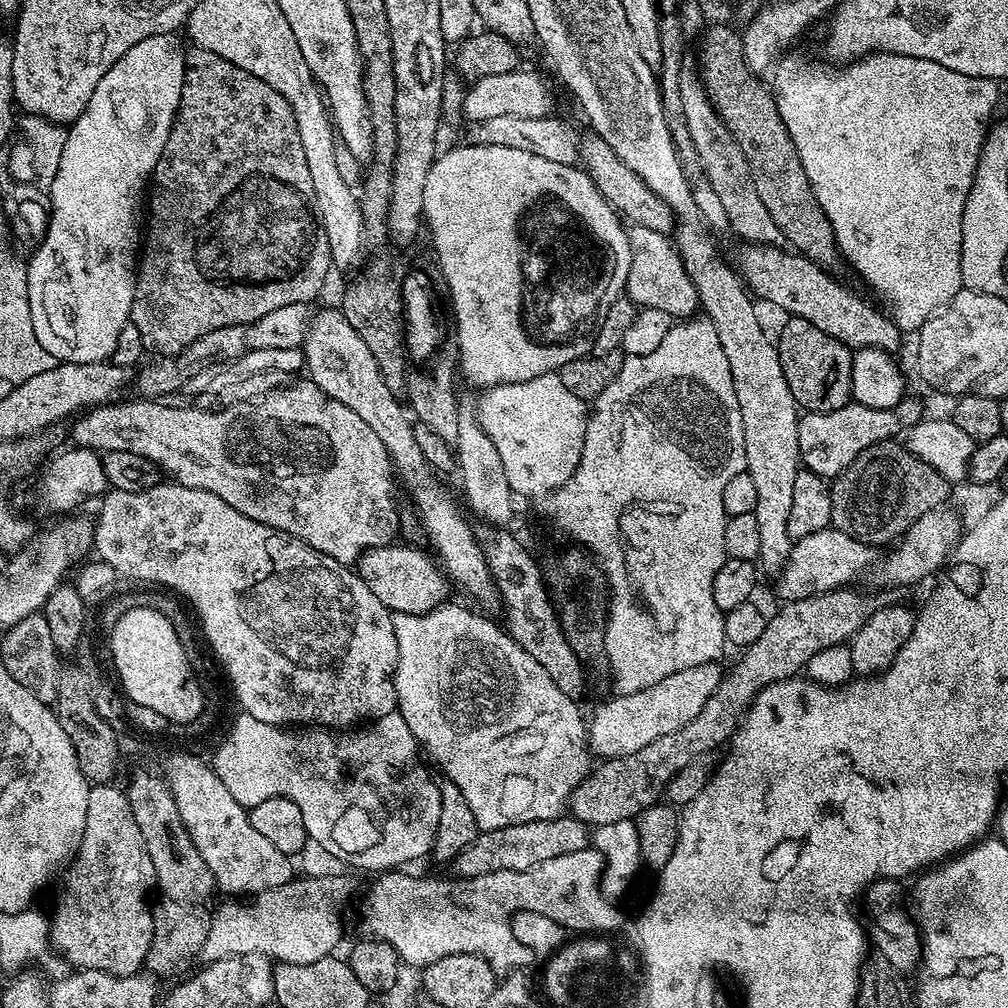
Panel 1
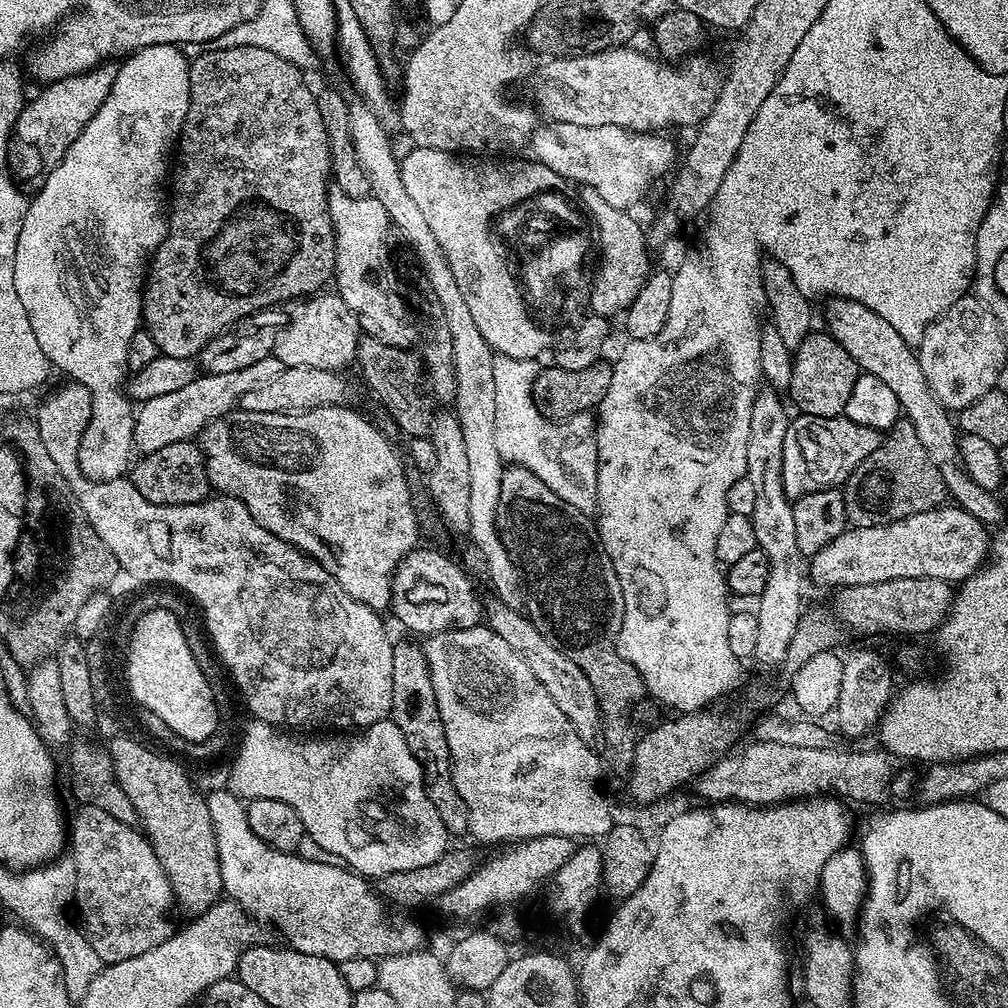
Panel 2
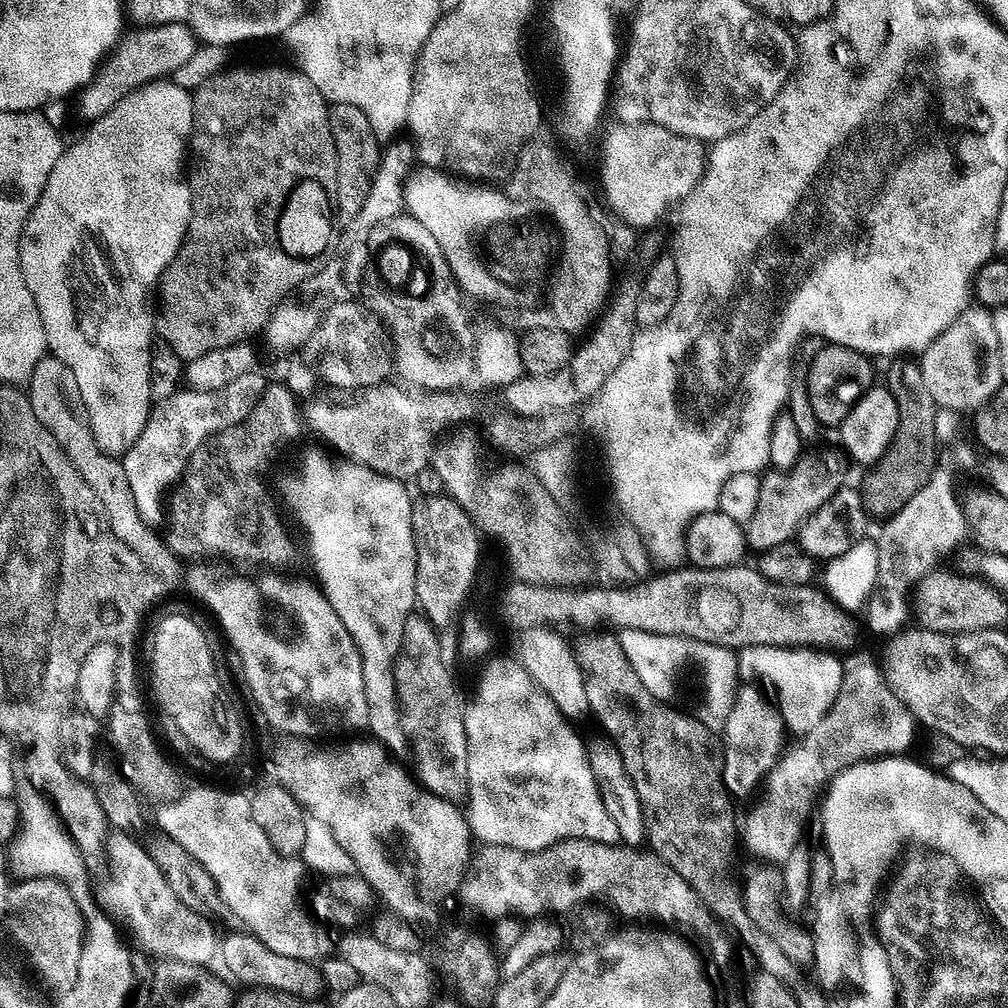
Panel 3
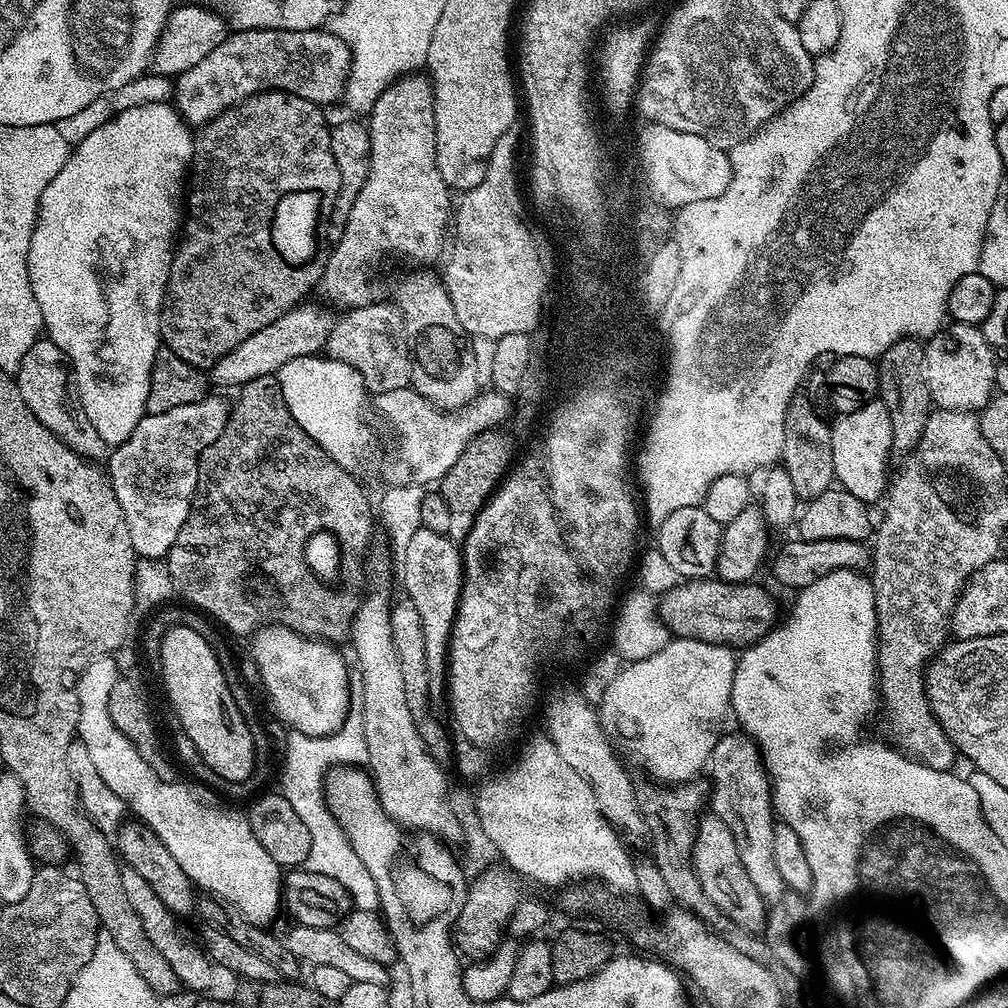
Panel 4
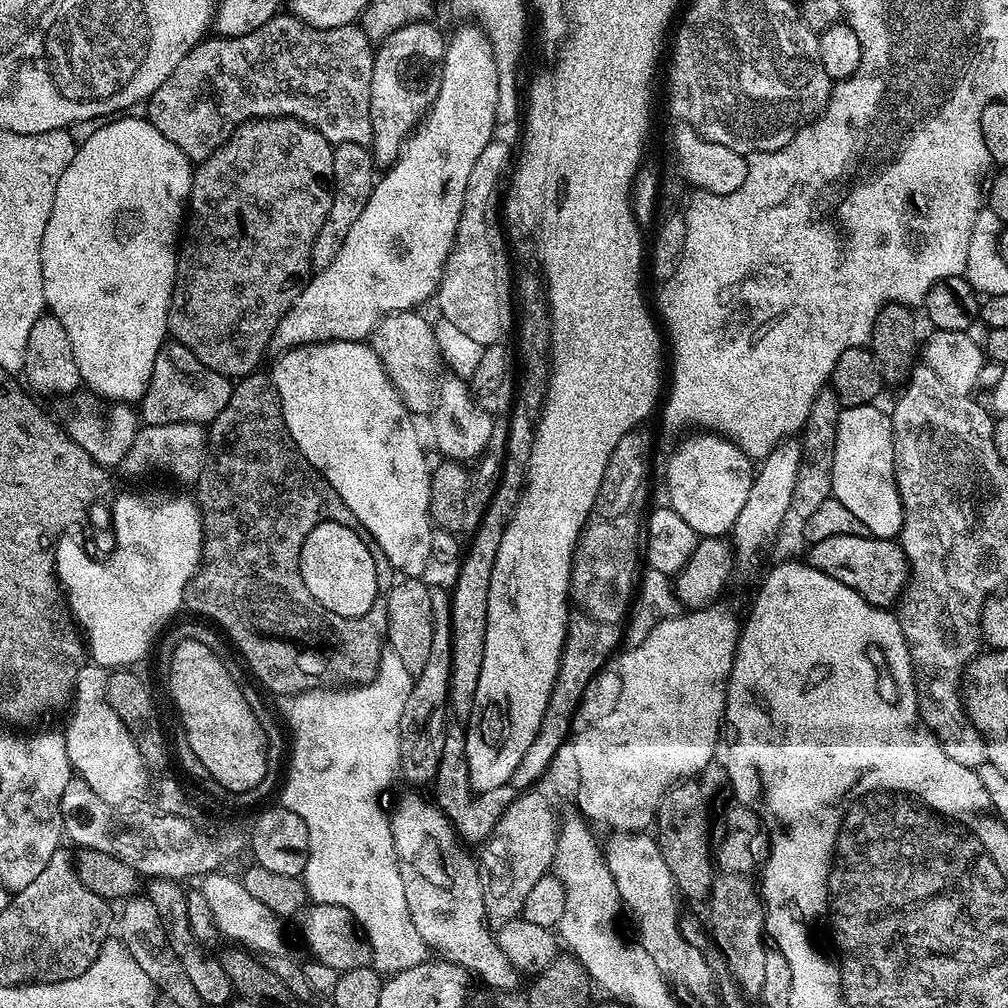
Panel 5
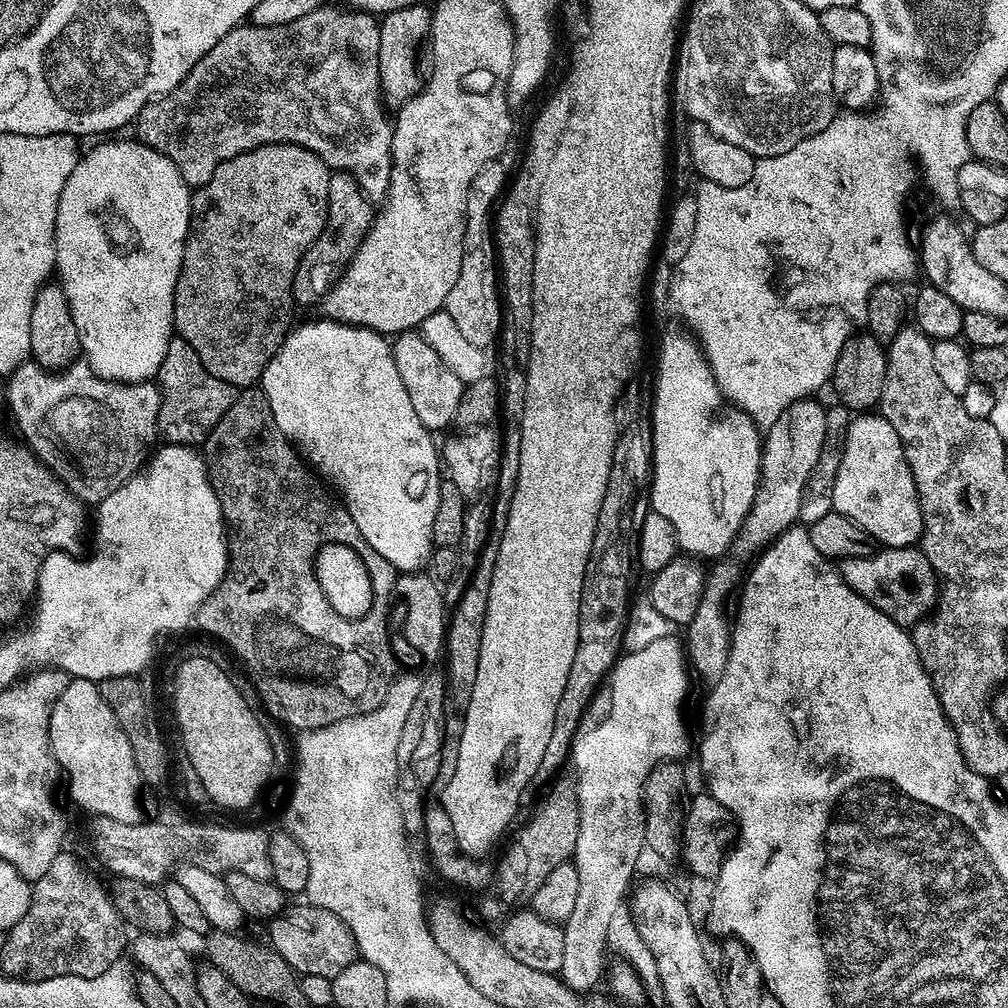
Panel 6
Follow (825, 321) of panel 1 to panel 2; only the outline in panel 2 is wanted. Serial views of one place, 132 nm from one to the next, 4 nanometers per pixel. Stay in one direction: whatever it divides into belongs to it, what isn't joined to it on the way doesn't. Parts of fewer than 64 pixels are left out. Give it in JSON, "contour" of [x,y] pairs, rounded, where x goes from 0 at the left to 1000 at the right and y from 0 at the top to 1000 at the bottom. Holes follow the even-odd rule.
{"contour":[[[832,296],[822,297],[820,301],[821,307],[818,308],[817,313],[821,316],[821,322],[819,322],[821,332],[828,335],[835,343],[835,347],[839,347],[839,351],[843,351],[843,355],[847,355],[847,359],[853,364],[854,370],[867,371],[867,375],[875,375],[875,379],[879,379],[879,383],[883,383],[887,395],[891,395],[894,410],[907,423],[912,437],[915,438],[915,442],[919,442],[919,450],[923,450],[923,458],[927,458],[927,462],[931,462],[931,466],[937,475],[939,491],[943,495],[944,492],[948,495],[945,496],[947,503],[966,510],[966,514],[970,514],[978,522],[991,521],[997,515],[996,504],[987,496],[989,493],[985,489],[980,488],[974,482],[970,482],[970,478],[966,478],[966,474],[962,474],[962,470],[957,468],[956,461],[952,459],[949,418],[946,416],[945,410],[927,391],[927,387],[923,387],[923,379],[919,379],[919,371],[915,371],[910,346],[901,341],[899,335],[895,335],[895,331],[891,331],[891,327],[887,327],[887,323],[883,323],[883,319],[879,319],[879,315],[875,315],[873,312],[867,312],[867,308],[863,308],[863,304],[855,304],[855,300]]]}

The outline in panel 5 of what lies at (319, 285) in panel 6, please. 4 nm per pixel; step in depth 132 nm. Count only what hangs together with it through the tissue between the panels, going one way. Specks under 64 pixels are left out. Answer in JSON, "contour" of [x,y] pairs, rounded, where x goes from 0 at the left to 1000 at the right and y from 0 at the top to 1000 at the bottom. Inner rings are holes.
{"contour":[[[339,141],[330,146],[329,152],[331,153],[331,177],[329,178],[331,189],[325,219],[321,221],[319,228],[315,228],[315,236],[312,236],[310,264],[313,268],[327,264],[327,260],[331,260],[335,248],[339,248],[343,240],[343,232],[347,229],[347,224],[351,224],[355,212],[363,208],[363,200],[367,196],[371,182],[371,174],[369,175],[371,160],[368,150],[362,144],[355,141]]]}

